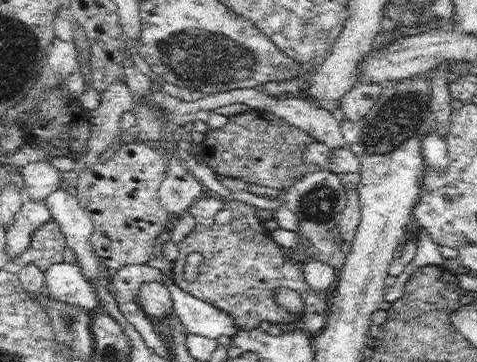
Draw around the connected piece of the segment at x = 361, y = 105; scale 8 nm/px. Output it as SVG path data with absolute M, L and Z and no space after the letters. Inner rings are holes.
M357 82L341 100L340 108L345 113L344 119L358 123L369 113L369 109L376 105L383 89L381 84L375 82L370 84Z

